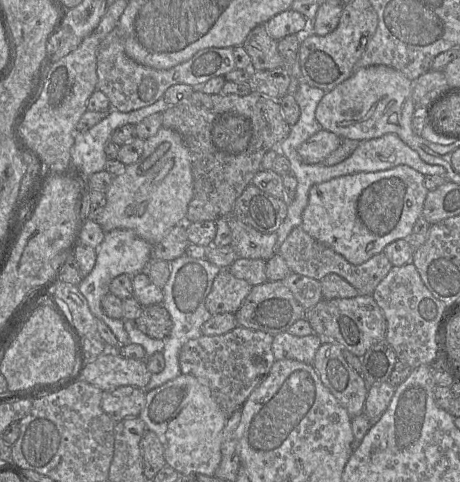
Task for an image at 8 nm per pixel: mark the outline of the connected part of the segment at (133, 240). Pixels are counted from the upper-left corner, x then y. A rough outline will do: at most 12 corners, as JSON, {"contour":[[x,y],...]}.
{"contour":[[129,229],[105,233],[91,272],[78,285],[91,313],[120,345],[122,319],[102,309],[114,278],[146,271],[153,245]]}

